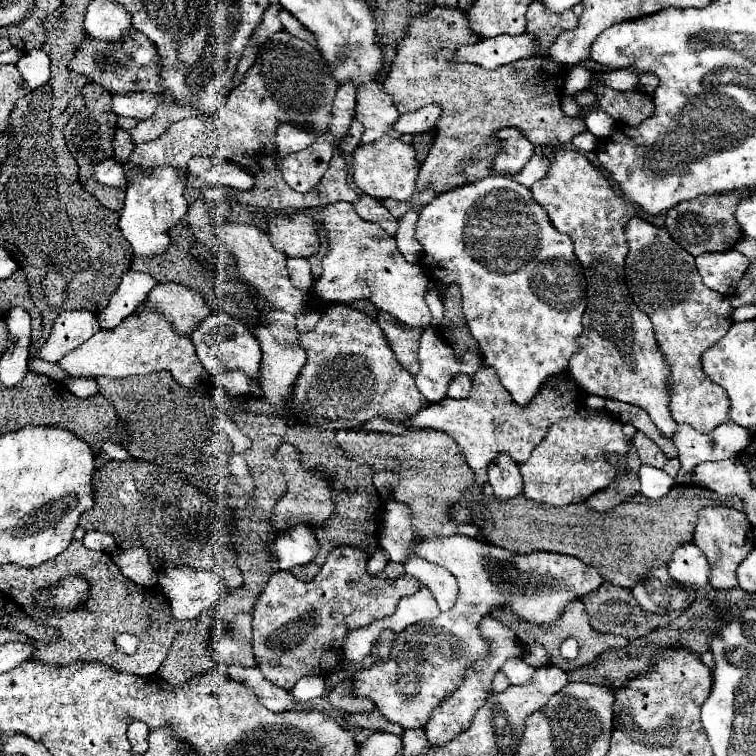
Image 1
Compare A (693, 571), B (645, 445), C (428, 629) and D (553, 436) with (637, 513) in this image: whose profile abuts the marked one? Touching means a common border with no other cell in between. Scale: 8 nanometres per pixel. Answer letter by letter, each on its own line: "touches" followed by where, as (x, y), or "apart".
A: touches (676, 549)
B: apart
C: touches (546, 550)
D: touches (547, 502)

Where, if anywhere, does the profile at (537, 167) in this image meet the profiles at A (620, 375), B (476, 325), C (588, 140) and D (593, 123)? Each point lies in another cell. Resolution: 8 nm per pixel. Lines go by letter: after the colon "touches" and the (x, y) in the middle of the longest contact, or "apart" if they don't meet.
A: touches (544, 175)
B: touches (520, 183)
C: apart
D: apart

